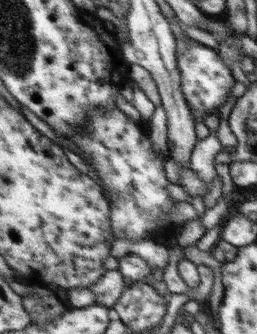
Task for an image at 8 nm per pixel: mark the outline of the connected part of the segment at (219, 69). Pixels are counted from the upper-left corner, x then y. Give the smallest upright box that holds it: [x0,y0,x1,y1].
[176,40,234,120]

